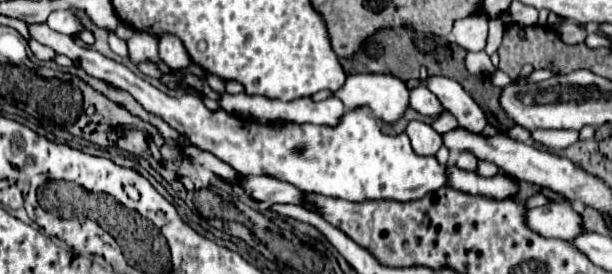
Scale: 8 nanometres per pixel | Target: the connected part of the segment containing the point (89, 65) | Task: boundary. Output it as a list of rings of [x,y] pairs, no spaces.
[[[29,24],[29,34],[51,46],[57,54],[79,60],[81,68],[113,86],[127,90],[147,112],[163,118],[171,128],[183,134],[191,144],[215,154],[241,174],[265,174],[299,186],[303,192],[343,198],[351,202],[363,200],[399,200],[409,202],[423,198],[447,184],[447,166],[439,164],[435,156],[417,156],[409,144],[407,134],[387,136],[377,126],[369,108],[355,108],[347,112],[337,126],[315,124],[259,124],[237,118],[229,112],[209,110],[201,98],[191,94],[167,96],[143,78],[135,76],[127,66],[105,58],[97,50],[79,48],[71,36],[51,30],[47,24]]]

